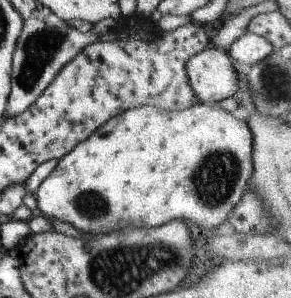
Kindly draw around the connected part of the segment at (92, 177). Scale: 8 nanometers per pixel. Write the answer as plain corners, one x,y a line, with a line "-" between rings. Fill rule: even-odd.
197,102
193,107
181,111
167,111
156,109
150,106
140,106
129,109
120,115
111,117
101,127
77,143
69,153
63,155
57,161
57,165
49,175
45,177
44,181
39,183
37,189
33,194
35,201
37,201
36,209
48,219
57,219
61,223
69,223
74,229
78,229
85,234
107,234
115,229
121,229
123,225
135,225
135,227
153,227
153,225
161,225
165,221
171,219
181,219
181,221
192,221
202,229
209,230
211,228
221,225
228,215
233,211
235,205
241,200
245,192
248,180
253,173
251,164
252,138
249,132
249,127
243,121
235,119
231,113
225,112
223,109
215,109
209,105

